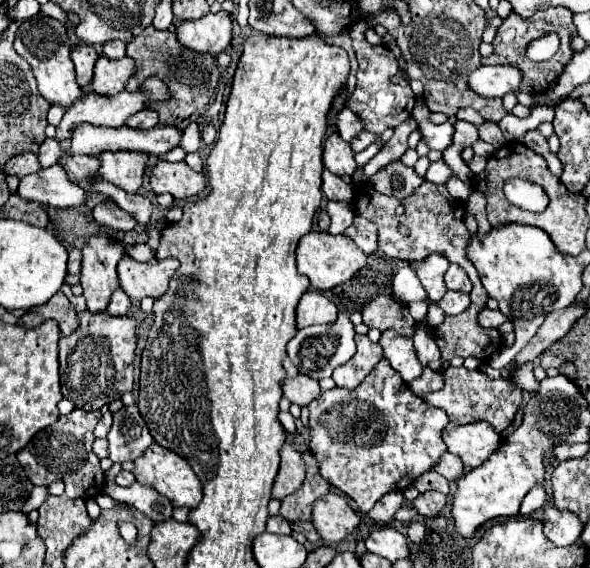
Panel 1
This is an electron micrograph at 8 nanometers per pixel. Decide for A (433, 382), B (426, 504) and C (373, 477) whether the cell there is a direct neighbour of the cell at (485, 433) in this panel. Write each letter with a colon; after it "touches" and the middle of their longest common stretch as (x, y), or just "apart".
A: apart
B: apart
C: touches (442, 438)

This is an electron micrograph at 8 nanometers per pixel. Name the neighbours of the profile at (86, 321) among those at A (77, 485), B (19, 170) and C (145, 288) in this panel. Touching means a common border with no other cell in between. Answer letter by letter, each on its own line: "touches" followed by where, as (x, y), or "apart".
A: touches (86, 409)
B: apart
C: apart

